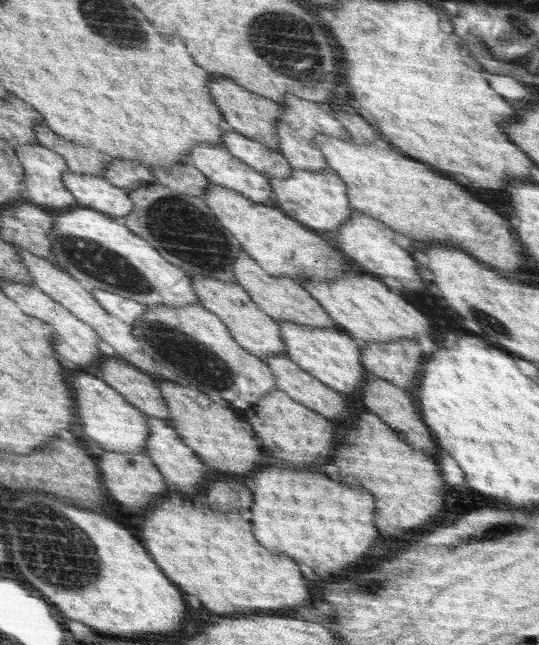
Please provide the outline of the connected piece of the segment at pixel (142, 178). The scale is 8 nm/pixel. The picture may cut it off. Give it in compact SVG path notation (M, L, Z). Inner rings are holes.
M111 157L104 170L104 178L125 191L136 190L144 184L156 184L157 180L147 165L119 157Z

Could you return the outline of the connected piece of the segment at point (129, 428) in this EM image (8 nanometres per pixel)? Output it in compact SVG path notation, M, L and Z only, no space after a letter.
M91 373L72 376L70 384L76 388L76 406L80 408L80 420L86 436L90 436L100 448L108 452L145 454L144 446L150 436L146 415L129 402L123 393Z

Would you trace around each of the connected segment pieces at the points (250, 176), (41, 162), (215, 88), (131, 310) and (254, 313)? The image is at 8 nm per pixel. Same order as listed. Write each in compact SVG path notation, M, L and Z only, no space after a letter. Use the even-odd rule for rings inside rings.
M196 144L196 146L190 150L190 154L184 159L200 170L211 183L218 184L218 186L224 188L230 188L230 190L236 190L236 192L240 192L242 196L246 196L248 200L252 200L252 202L256 202L256 204L277 207L270 181L268 181L263 174L260 174L260 172L254 170L254 168L250 168L248 164L244 164L242 160L232 155L223 144L218 144L218 146Z
M38 143L16 146L14 149L26 169L26 178L22 184L24 200L49 208L50 211L70 210L78 205L75 196L72 196L71 191L63 183L63 175L69 170L65 157Z
M212 76L212 82L208 82L208 84L210 84L208 89L210 89L212 101L220 109L227 127L242 134L242 136L246 136L246 138L250 138L250 140L256 140L256 142L268 146L268 148L279 150L280 141L276 135L276 124L278 124L278 116L282 112L282 107L278 102L264 98L264 96L258 96L254 92L242 88L234 80L228 80L228 78Z
M92 288L91 296L98 301L98 304L108 313L116 318L122 319L122 322L132 325L142 314L148 310L148 306L144 303L136 302L135 300L128 300L122 298L118 294L107 292L106 290L99 290Z
M192 275L192 289L198 296L198 302L210 312L213 312L228 327L232 338L240 344L248 354L264 358L270 356L286 356L286 343L280 337L280 323L268 316L250 299L247 292L237 283L216 280L214 276Z

